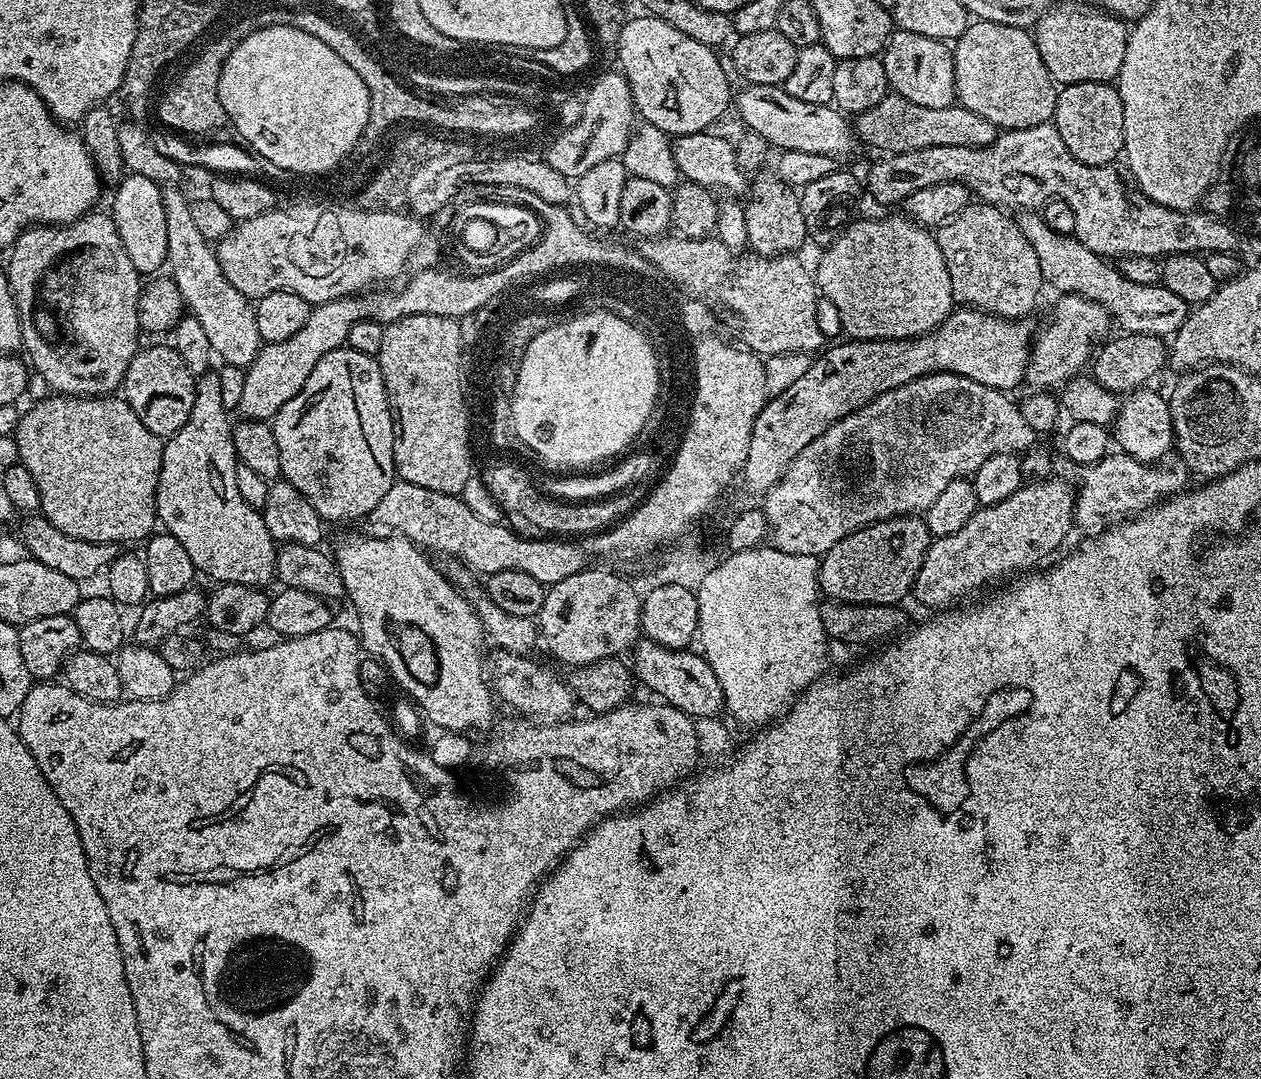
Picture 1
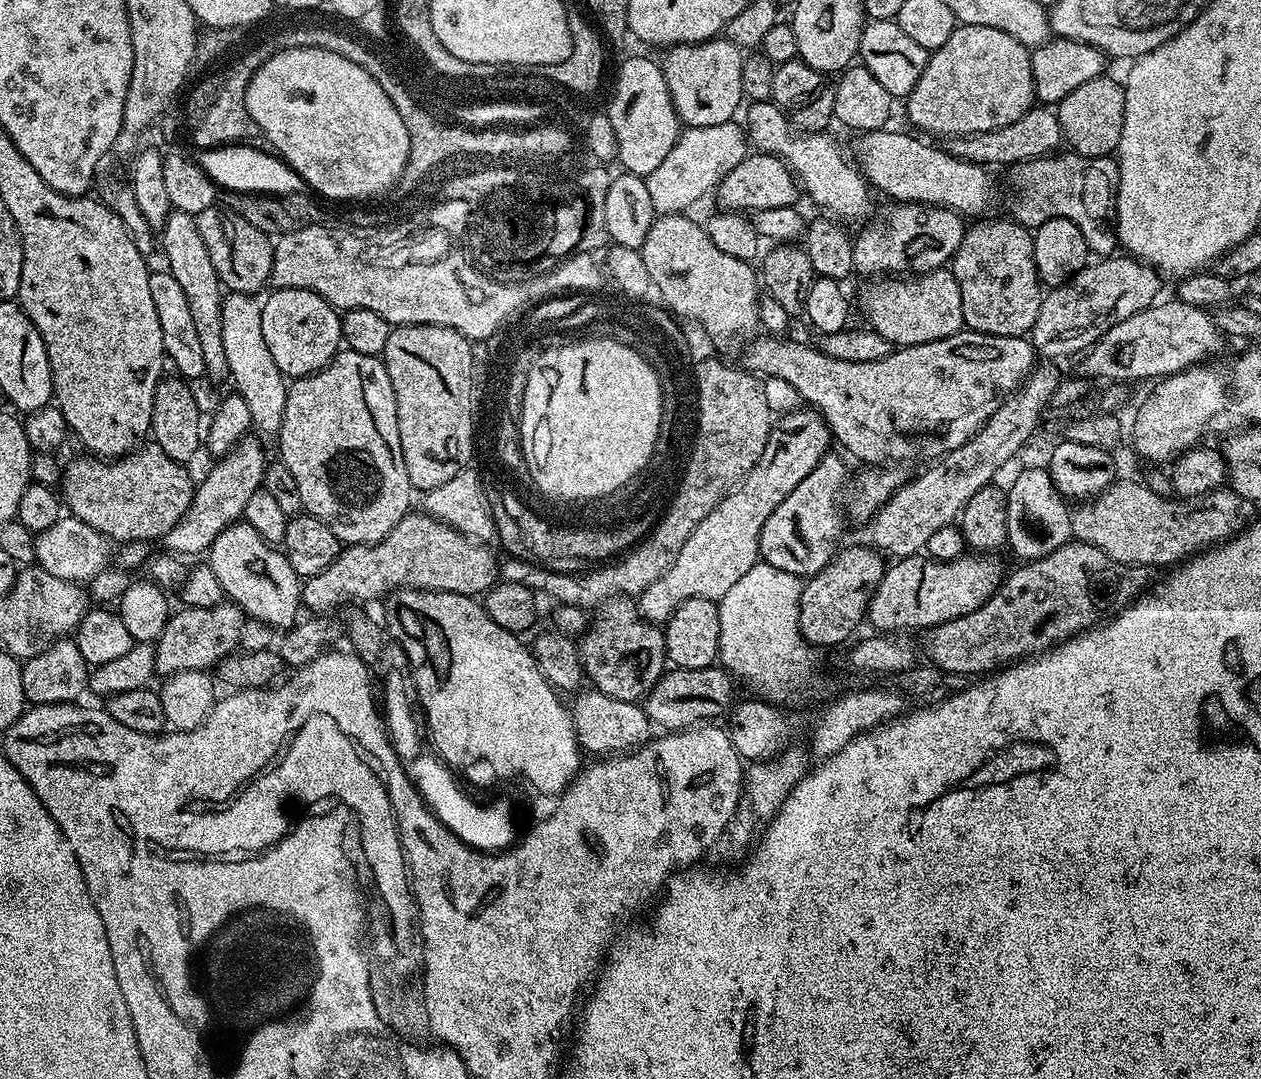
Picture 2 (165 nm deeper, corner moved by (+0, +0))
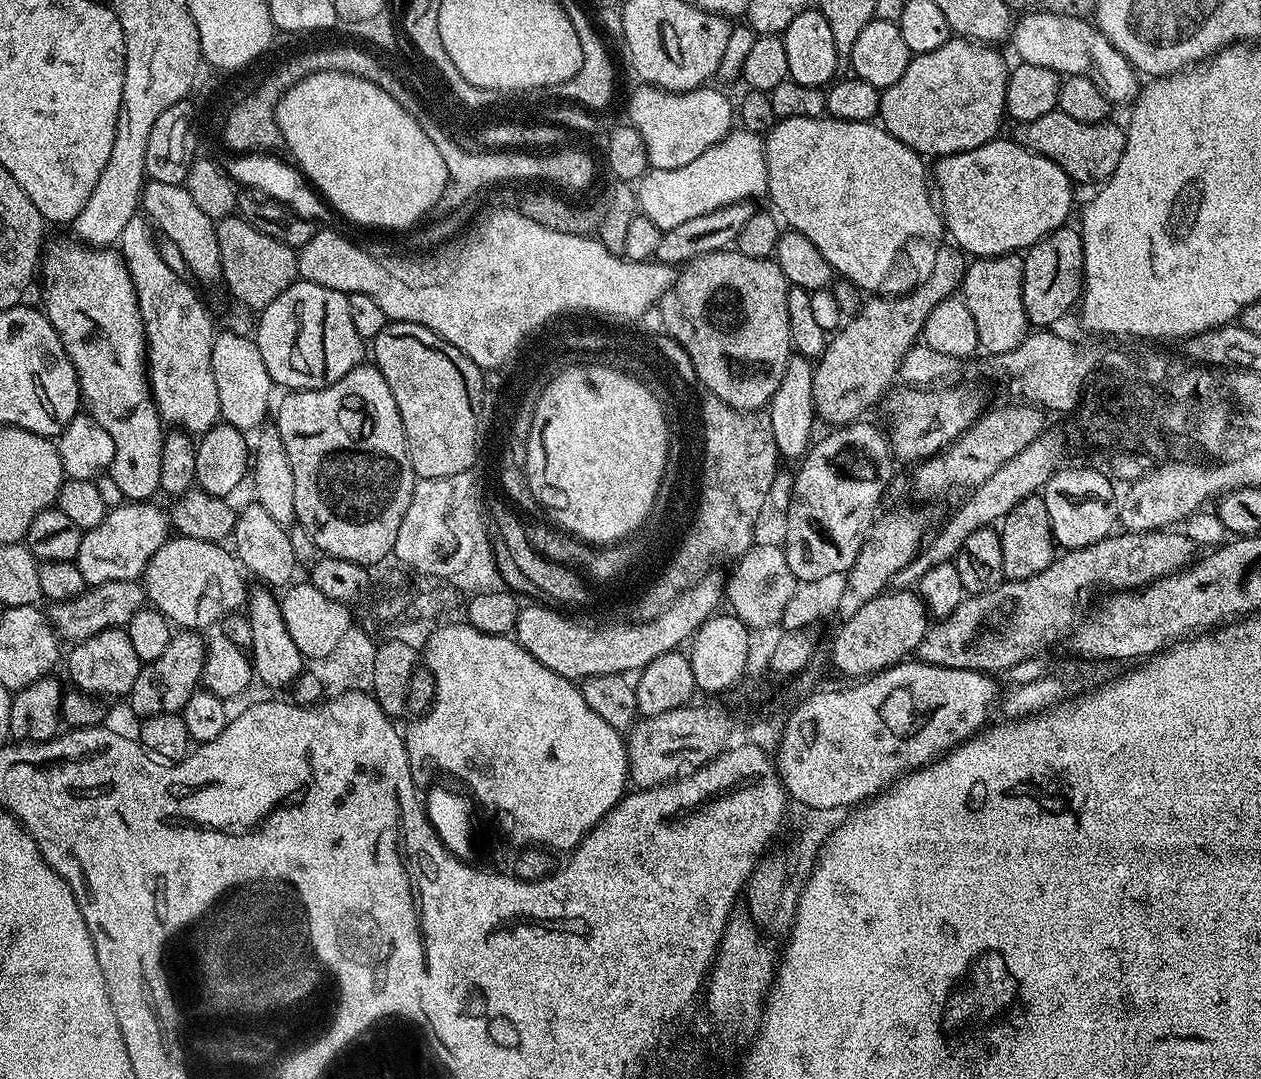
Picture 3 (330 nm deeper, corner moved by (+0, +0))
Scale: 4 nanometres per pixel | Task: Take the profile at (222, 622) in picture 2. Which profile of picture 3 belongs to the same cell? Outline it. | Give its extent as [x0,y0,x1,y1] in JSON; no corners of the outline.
[126,630,206,718]

